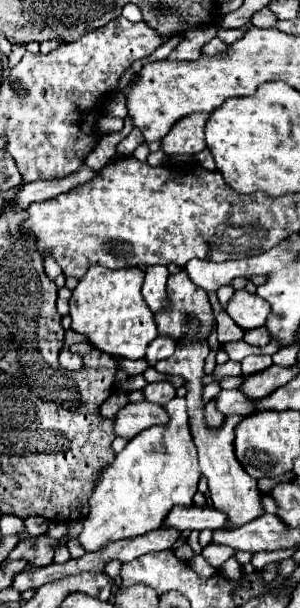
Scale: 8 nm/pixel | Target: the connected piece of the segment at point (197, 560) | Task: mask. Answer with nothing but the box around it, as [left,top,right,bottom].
[188,555,216,577]

